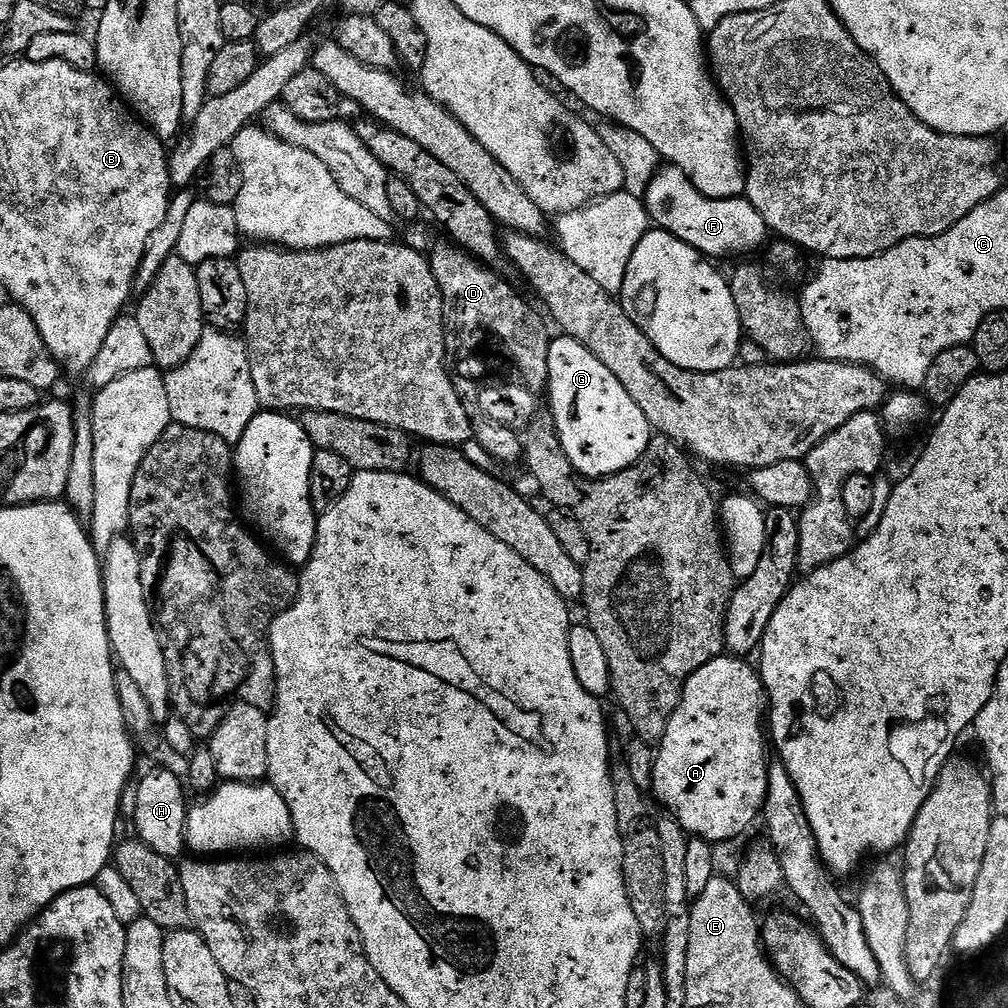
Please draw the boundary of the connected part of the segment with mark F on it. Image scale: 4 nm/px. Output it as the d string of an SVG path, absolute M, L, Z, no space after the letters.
M661 167L642 199L648 207L648 219L657 229L674 234L674 238L694 246L709 258L736 256L747 248L763 249L764 239L770 236L770 229L762 214L754 210L747 198L706 198L706 194L702 194L692 185L681 168Z

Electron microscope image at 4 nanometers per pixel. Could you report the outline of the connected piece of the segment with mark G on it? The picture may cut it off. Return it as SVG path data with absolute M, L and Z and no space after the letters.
M560 334L553 339L548 359L546 396L552 399L550 411L562 450L580 475L589 478L613 476L636 464L648 449L654 429L648 425L646 414L626 394L626 386L576 340Z

